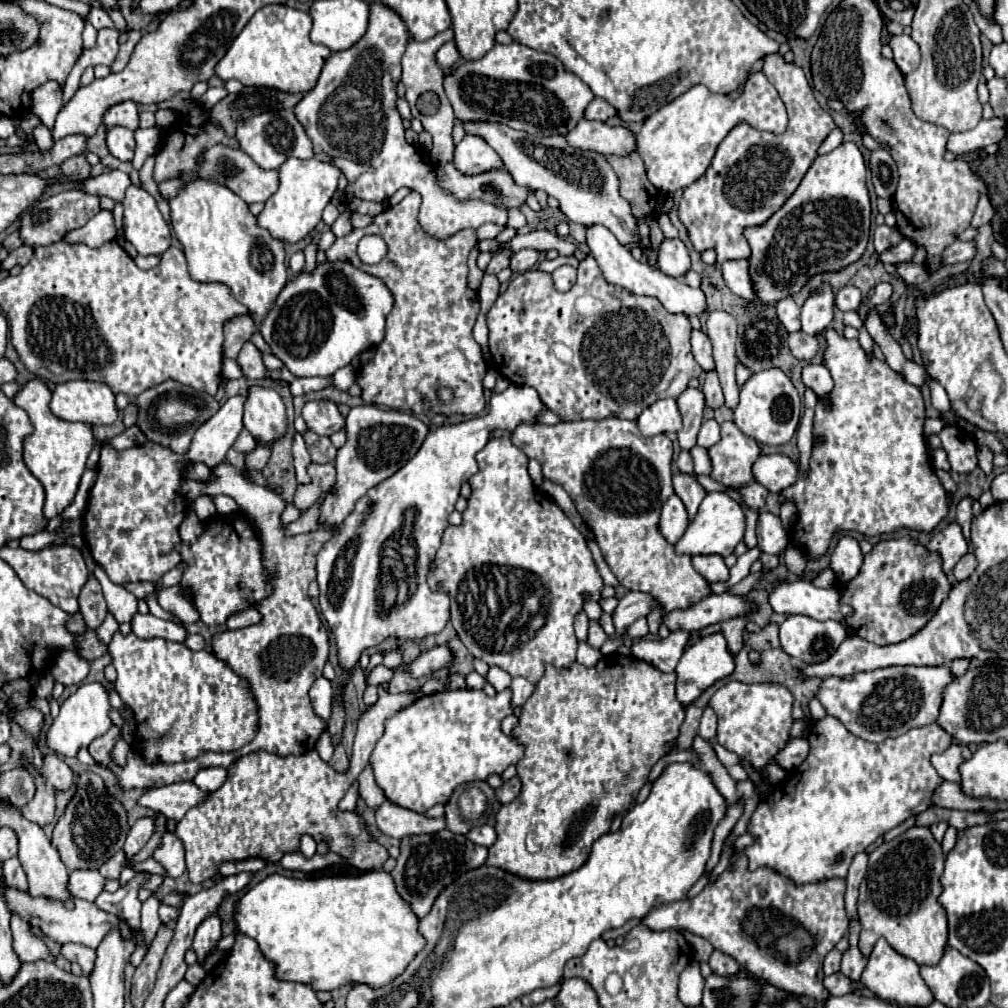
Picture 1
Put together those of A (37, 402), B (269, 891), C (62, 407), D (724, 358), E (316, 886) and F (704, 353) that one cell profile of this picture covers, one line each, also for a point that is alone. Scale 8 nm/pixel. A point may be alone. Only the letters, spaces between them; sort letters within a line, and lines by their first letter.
A
B E
C
D
F

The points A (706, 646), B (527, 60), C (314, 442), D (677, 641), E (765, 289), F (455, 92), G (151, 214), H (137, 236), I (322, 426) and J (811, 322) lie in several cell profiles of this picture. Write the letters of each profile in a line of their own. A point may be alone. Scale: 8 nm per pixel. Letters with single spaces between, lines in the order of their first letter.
A
B F
C
D
E
G H
I
J

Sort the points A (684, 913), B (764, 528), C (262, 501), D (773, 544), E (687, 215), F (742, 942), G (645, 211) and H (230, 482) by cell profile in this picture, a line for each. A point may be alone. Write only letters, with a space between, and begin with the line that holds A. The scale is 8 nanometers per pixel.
A F
B D
C H
E
G

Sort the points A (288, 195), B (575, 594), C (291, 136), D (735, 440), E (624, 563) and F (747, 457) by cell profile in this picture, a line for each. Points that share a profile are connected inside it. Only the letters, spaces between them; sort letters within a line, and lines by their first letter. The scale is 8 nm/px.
A
B
C
D F
E

